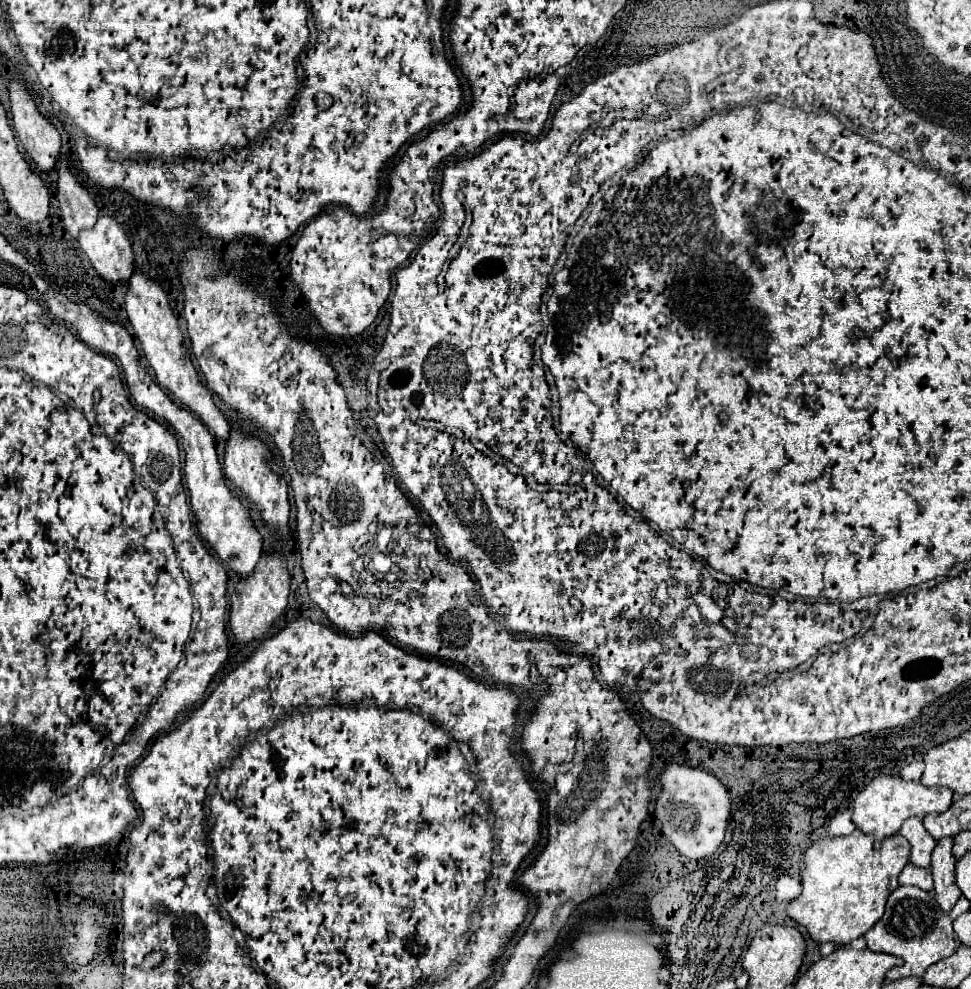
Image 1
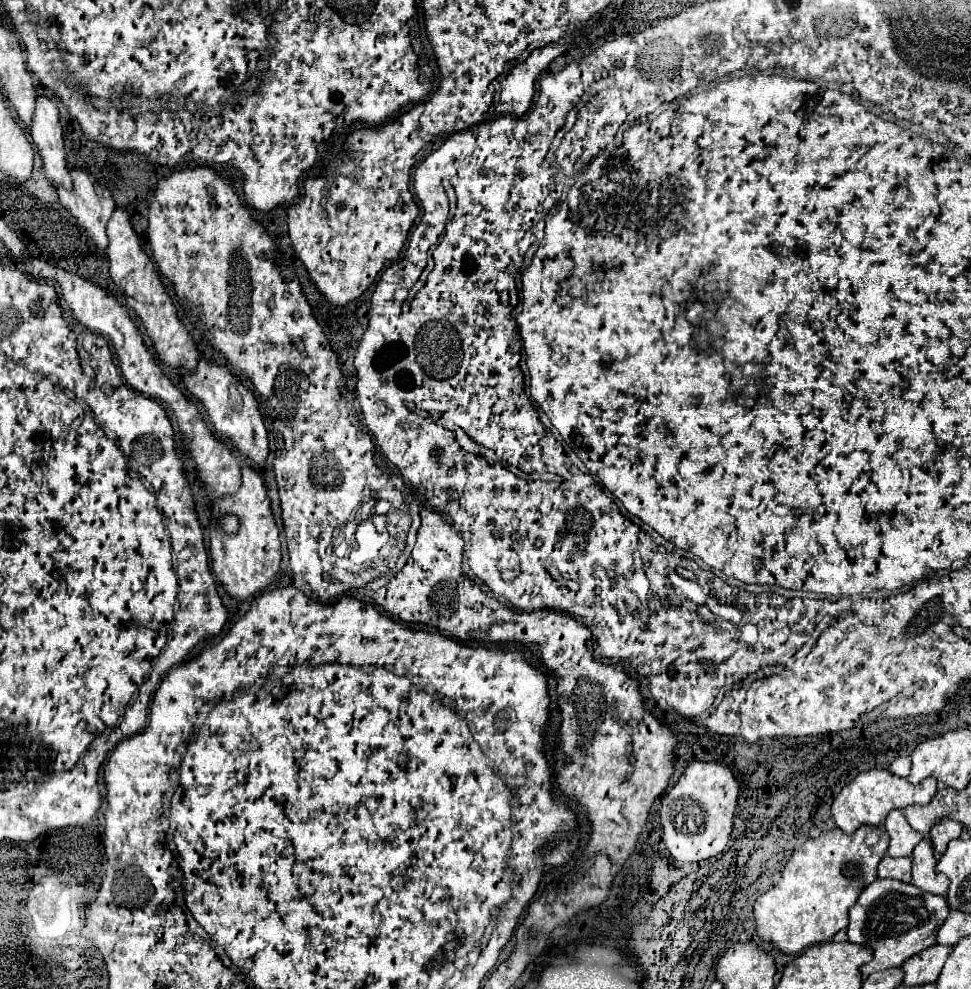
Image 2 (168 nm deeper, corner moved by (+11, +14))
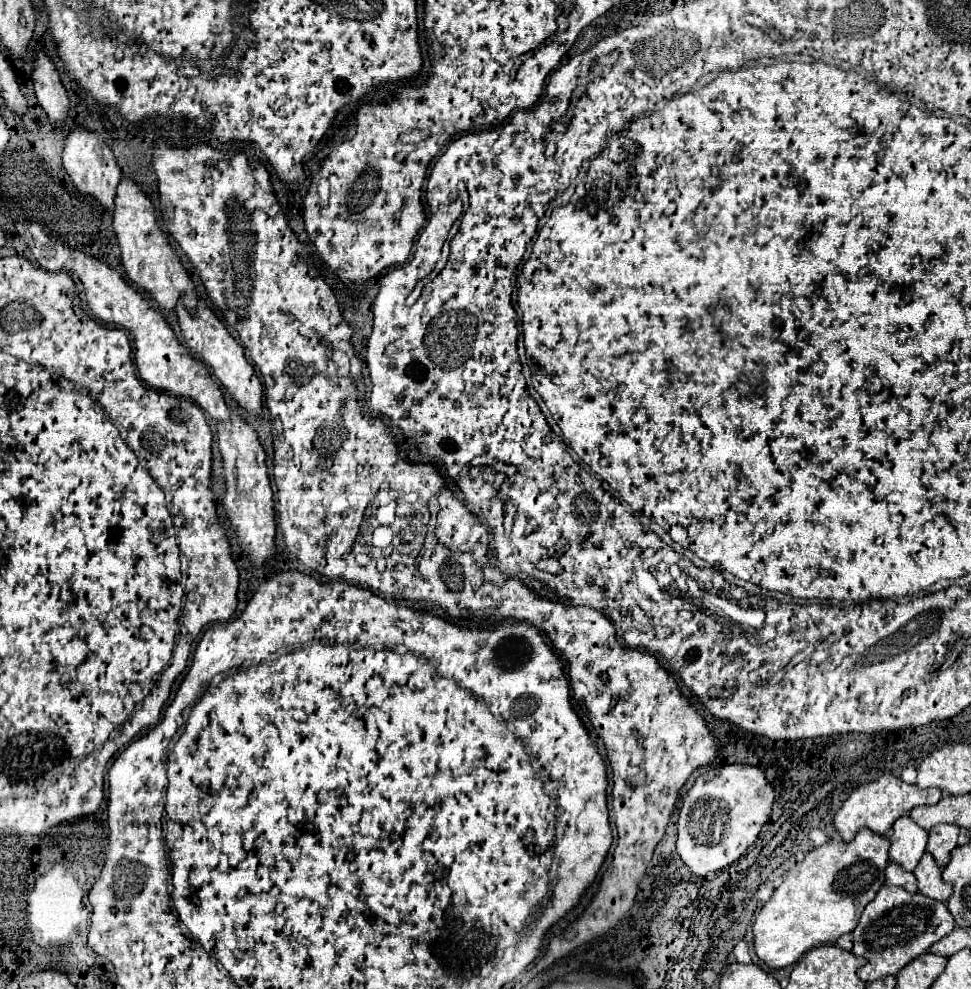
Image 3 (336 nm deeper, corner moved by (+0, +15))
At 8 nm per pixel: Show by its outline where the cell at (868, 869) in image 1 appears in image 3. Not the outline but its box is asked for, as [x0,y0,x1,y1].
[753,829,889,969]

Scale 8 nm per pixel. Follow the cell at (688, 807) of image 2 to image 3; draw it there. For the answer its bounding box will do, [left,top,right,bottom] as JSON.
[677,765,775,877]

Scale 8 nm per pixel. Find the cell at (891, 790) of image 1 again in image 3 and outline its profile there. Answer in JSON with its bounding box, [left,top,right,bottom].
[833,775,941,841]

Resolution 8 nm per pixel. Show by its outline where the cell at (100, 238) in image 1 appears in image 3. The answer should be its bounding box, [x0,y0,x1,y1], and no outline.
[63,127,121,211]

